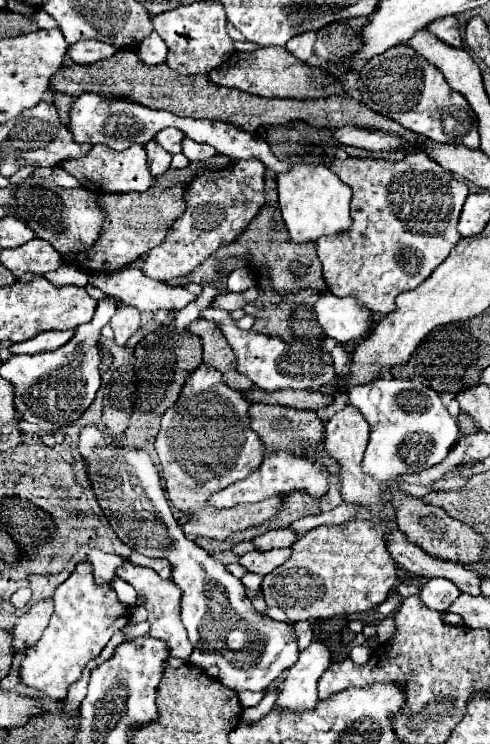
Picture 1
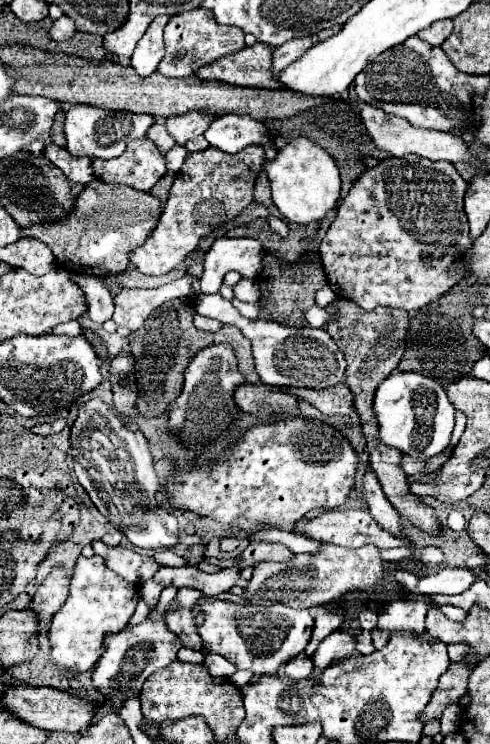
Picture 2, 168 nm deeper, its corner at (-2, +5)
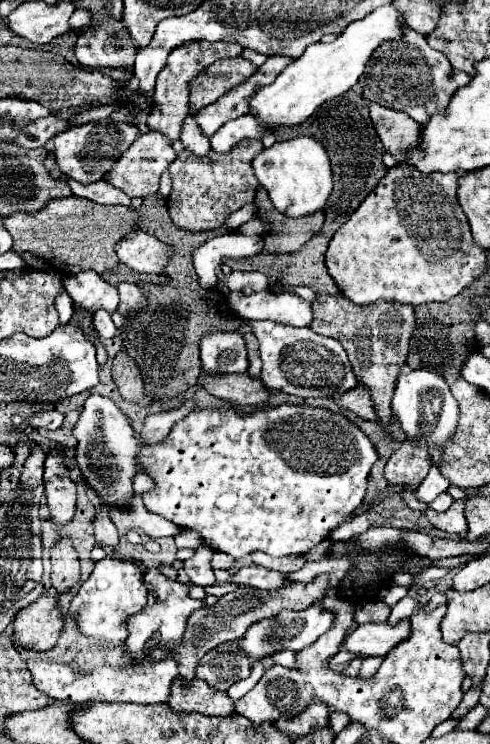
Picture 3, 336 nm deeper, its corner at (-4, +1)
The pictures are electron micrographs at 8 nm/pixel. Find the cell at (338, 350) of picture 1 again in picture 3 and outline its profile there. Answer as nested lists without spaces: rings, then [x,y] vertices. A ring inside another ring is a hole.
[[[422,368],[408,370],[398,376],[392,410],[396,412],[408,440],[416,440],[420,446],[444,444],[458,426],[458,404],[450,394],[448,382],[442,376]]]

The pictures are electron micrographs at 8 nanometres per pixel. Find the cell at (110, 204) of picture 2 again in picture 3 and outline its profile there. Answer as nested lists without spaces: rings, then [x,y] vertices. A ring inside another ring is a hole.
[[[78,196],[52,200],[34,214],[10,214],[10,218],[4,218],[4,226],[14,238],[12,250],[16,254],[38,254],[64,276],[82,270],[94,270],[102,274],[104,270],[114,268],[120,262],[114,252],[114,246],[126,234],[134,232],[136,224],[138,212],[132,208],[94,204]]]

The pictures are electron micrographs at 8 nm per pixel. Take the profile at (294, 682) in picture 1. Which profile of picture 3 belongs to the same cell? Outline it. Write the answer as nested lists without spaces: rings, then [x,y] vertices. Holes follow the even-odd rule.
[[[404,618],[396,626],[384,622],[368,622],[358,626],[342,644],[342,648],[364,656],[386,656],[392,648],[410,636],[410,620]]]

